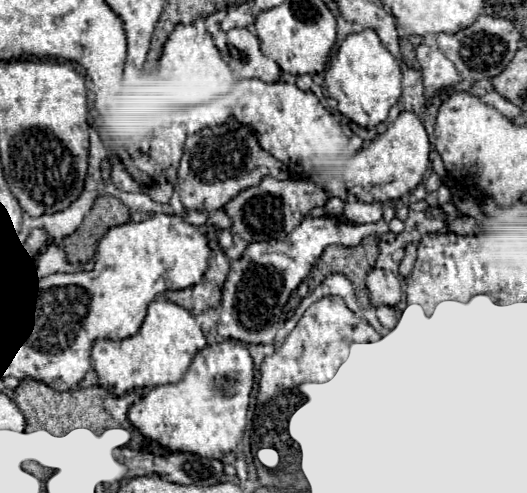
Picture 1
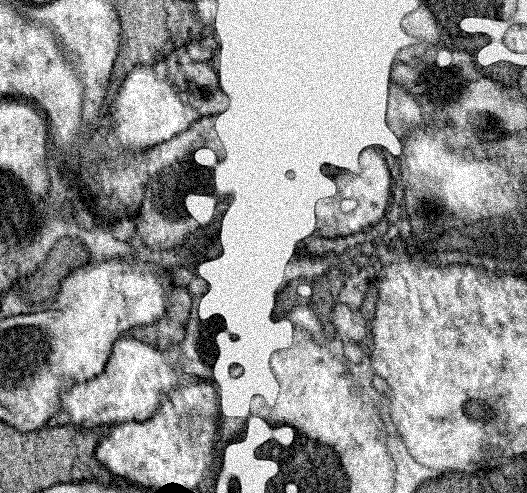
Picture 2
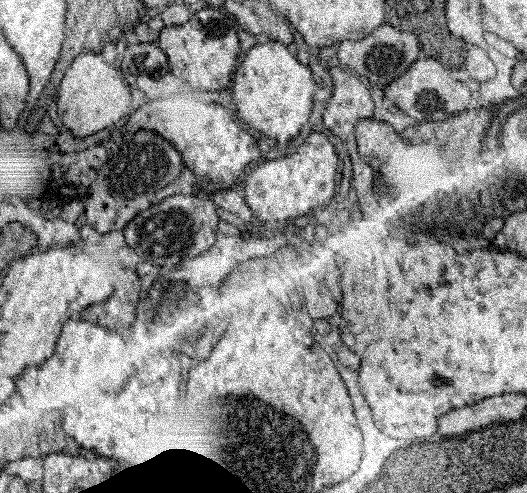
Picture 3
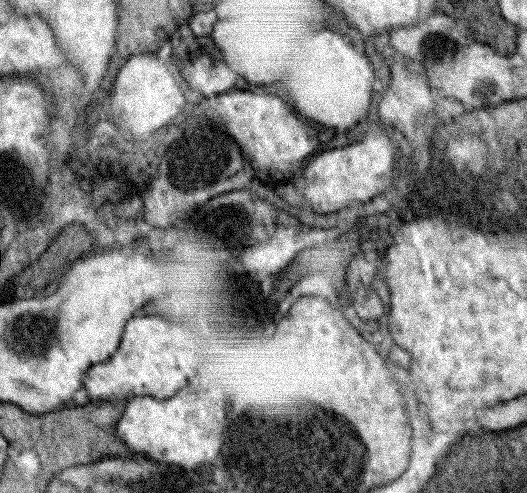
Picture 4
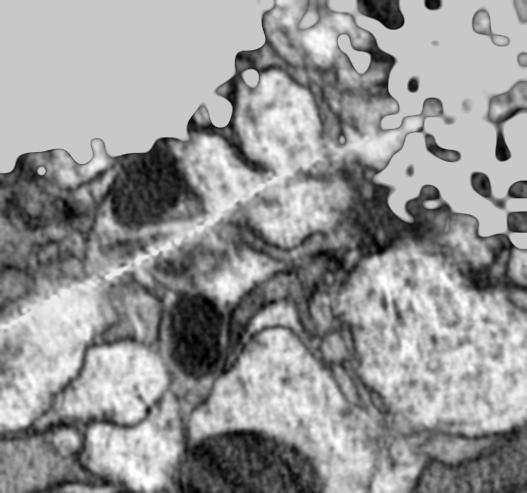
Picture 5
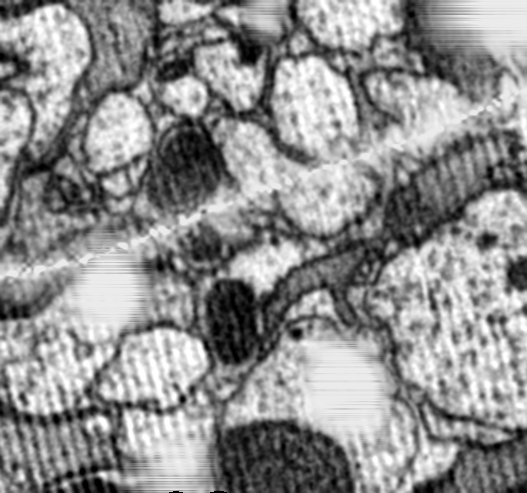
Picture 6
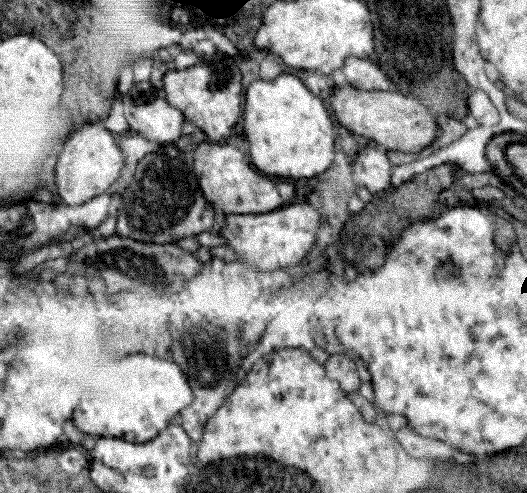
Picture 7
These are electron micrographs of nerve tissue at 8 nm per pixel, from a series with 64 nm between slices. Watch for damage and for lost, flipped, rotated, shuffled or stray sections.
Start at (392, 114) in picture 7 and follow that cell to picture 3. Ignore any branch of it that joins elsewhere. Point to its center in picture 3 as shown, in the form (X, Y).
(428, 92)

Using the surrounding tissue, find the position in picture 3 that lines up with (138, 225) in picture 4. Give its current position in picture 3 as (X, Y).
(77, 228)

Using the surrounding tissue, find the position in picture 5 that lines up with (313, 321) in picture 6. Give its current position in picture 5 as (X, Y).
(277, 331)

